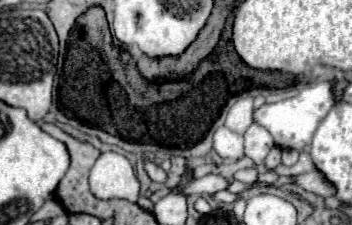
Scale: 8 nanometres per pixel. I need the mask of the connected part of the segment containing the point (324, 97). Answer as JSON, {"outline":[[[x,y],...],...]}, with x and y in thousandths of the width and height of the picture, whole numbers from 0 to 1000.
{"outline":[[[892,364],[875,391],[864,391],[847,427],[784,453],[784,462],[750,462],[722,498],[722,533],[733,551],[744,551],[773,604],[778,631],[795,658],[841,658],[852,667],[858,649],[881,640],[886,596],[898,587],[903,551],[915,542],[915,524],[932,507],[932,489],[943,480],[949,436],[943,436],[943,391],[938,364]]]}

